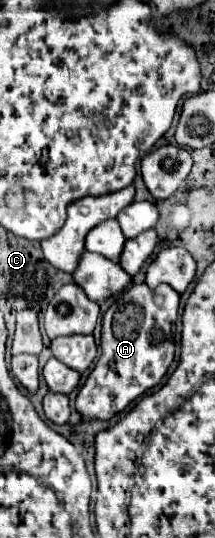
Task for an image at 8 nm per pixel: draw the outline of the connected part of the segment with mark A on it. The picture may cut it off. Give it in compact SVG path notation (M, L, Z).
M135 284L109 306L103 316L101 356L75 398L75 408L81 416L111 420L133 400L161 382L175 356L173 328L177 312L179 292L167 284L161 284L155 290L149 290L147 284Z

